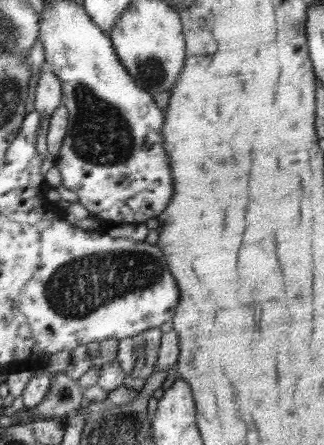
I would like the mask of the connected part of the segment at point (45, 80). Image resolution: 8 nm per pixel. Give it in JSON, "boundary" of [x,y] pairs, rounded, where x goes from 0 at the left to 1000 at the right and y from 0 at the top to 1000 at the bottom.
{"boundary":[[[148,153],[127,160],[108,202],[108,247],[127,261],[160,256],[188,236],[191,182]]]}

